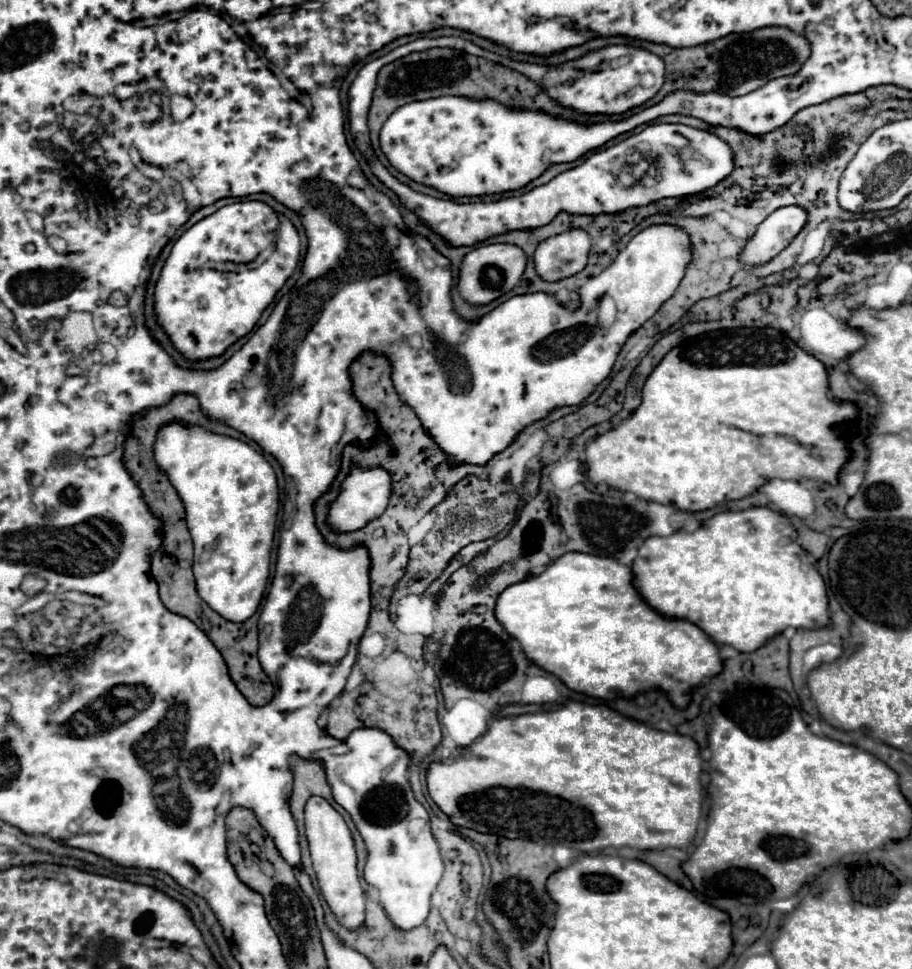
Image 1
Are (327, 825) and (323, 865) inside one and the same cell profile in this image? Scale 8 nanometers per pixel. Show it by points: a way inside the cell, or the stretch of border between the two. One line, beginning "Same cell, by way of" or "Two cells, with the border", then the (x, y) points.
Same cell, by way of (326, 845)

